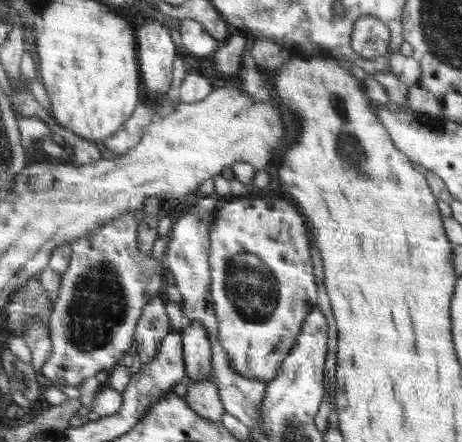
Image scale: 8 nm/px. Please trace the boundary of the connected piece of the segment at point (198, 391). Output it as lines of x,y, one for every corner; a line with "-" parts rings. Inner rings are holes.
212,377
200,382
187,379
187,384
187,391
183,398
190,408
206,419
220,422
225,409
218,397
218,388

